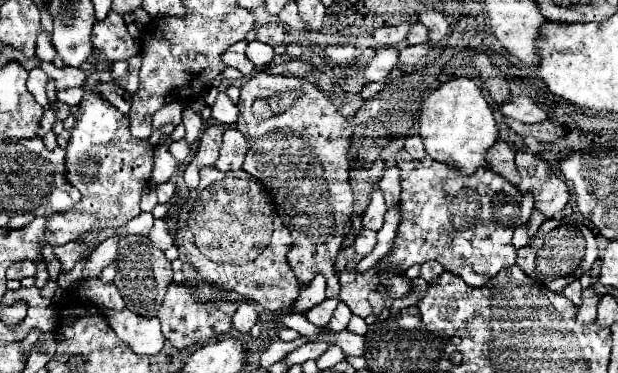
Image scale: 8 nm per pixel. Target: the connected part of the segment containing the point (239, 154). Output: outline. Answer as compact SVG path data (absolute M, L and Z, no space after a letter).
M235 128L225 130L223 134L223 144L221 144L221 154L219 160L215 162L217 170L239 170L245 162L245 154L247 154L247 142L243 138L243 134Z

